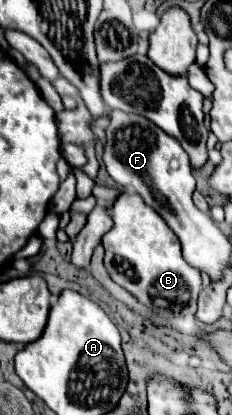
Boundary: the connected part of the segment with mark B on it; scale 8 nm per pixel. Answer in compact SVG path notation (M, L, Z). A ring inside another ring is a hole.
M122 192L116 202L106 208L106 214L114 222L102 236L102 246L106 250L104 266L110 278L162 318L194 314L202 288L200 272L194 272L194 268L182 260L178 238L158 212L146 206L138 194Z

